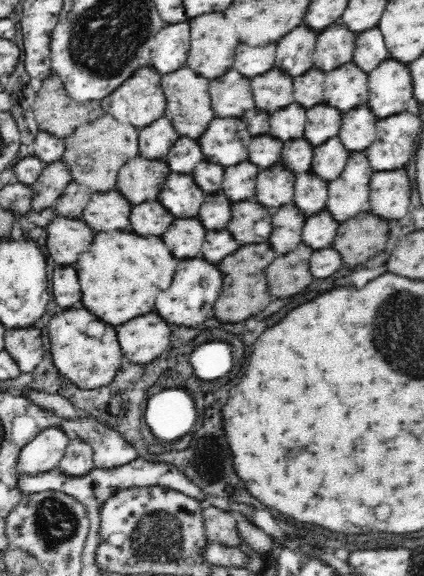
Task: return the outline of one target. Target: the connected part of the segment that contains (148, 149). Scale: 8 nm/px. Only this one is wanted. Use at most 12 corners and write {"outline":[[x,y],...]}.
{"outline":[[168,118],[140,130],[140,154],[162,158],[180,136]]}

